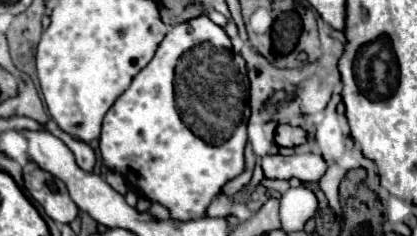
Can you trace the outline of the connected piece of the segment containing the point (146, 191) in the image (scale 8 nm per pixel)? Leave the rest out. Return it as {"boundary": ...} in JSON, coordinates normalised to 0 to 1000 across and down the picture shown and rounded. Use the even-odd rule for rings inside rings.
{"boundary":[[[496,68],[420,102],[410,110],[396,169],[381,186],[367,254],[319,331],[314,364],[257,466],[237,576],[247,695],[271,729],[295,737],[295,754],[309,763],[314,788],[329,797],[353,847],[391,864],[415,932],[477,932],[496,915],[496,873],[520,822],[530,822],[530,797],[588,720],[588,475],[592,390],[583,322],[559,254],[554,169],[540,127],[506,93]]]}

